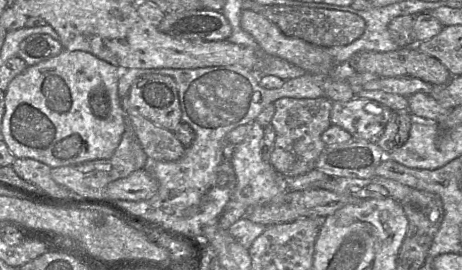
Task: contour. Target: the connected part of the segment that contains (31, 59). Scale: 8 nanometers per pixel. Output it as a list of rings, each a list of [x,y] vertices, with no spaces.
[[[35,34],[20,43],[18,57],[24,60],[27,66],[33,66],[59,55],[63,50],[60,41],[50,35]]]

